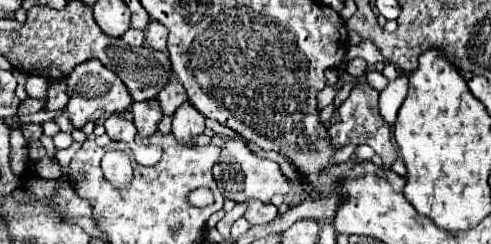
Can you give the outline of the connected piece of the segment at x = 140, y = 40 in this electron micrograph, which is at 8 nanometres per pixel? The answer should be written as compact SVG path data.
M128 29L128 31L122 35L122 39L124 39L130 47L140 47L140 45L144 45L144 31L140 31L140 29Z

